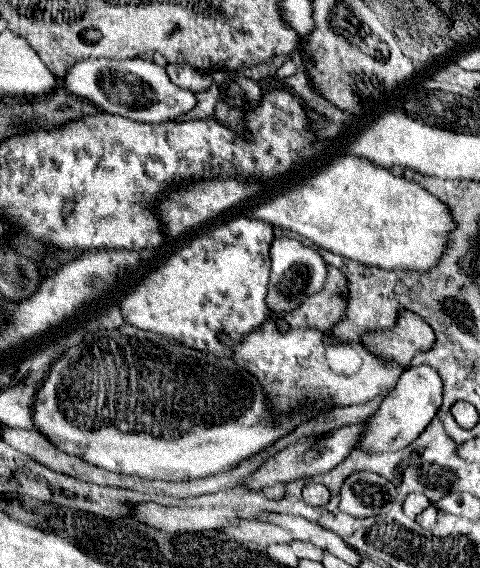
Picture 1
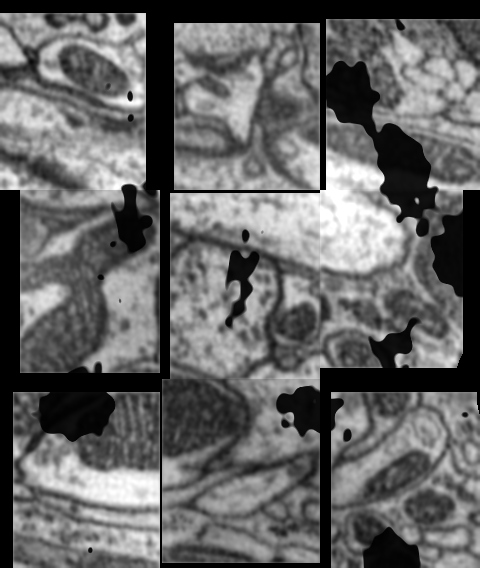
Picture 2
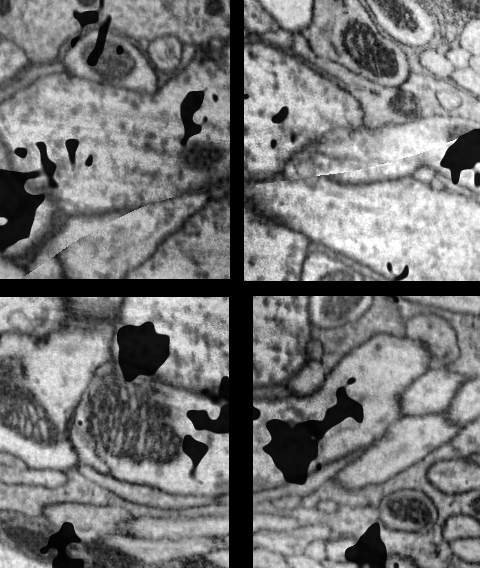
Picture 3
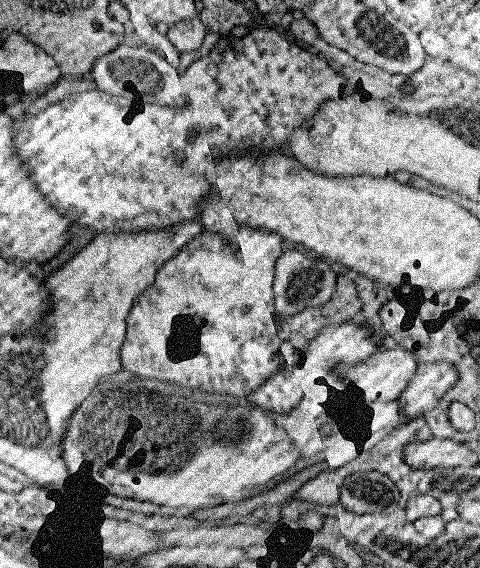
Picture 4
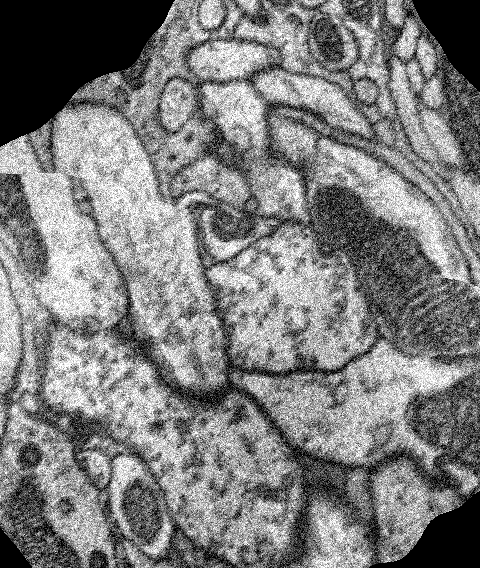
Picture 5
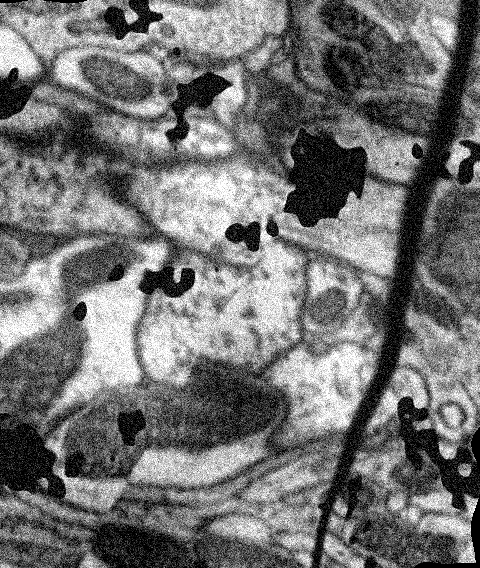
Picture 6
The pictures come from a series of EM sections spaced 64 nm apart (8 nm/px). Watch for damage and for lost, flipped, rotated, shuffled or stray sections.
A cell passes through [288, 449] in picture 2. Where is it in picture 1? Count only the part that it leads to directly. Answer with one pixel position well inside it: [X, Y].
[293, 369]

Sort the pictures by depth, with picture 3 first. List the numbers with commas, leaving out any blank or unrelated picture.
3, 4, 5, 1, 6, 2

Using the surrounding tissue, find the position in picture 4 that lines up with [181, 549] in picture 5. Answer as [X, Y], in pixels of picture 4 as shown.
[78, 84]

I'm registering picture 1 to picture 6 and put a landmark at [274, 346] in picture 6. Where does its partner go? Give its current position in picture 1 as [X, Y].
[237, 325]

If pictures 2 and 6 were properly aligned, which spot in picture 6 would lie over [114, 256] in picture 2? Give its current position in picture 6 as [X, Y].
[96, 281]

